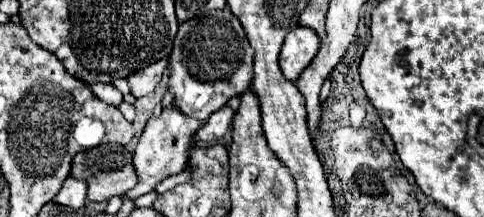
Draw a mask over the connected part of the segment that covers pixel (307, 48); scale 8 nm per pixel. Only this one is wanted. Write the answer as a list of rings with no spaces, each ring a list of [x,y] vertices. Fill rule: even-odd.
[[[294,27],[282,45],[280,53],[280,69],[286,79],[296,81],[296,77],[308,67],[308,63],[318,53],[320,39],[308,27]]]

